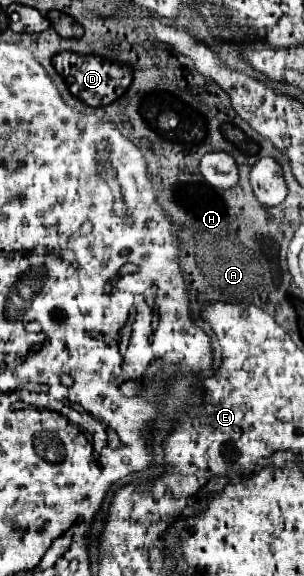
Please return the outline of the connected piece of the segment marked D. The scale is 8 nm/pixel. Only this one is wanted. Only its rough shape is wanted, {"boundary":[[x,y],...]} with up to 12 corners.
{"boundary":[[94,55],[52,59],[68,91],[106,107],[128,89],[132,69]]}

